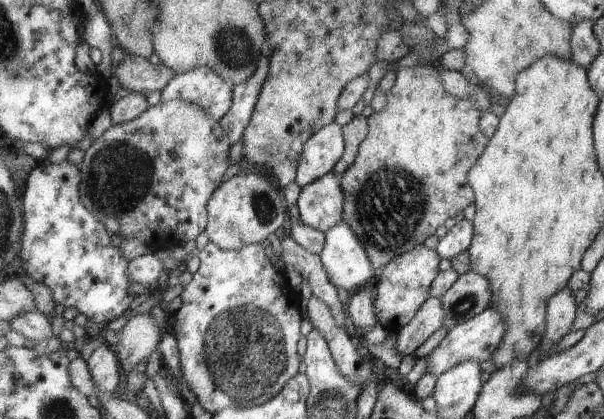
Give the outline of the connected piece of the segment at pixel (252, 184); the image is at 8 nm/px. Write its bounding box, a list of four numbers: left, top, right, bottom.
[206,166,289,251]

